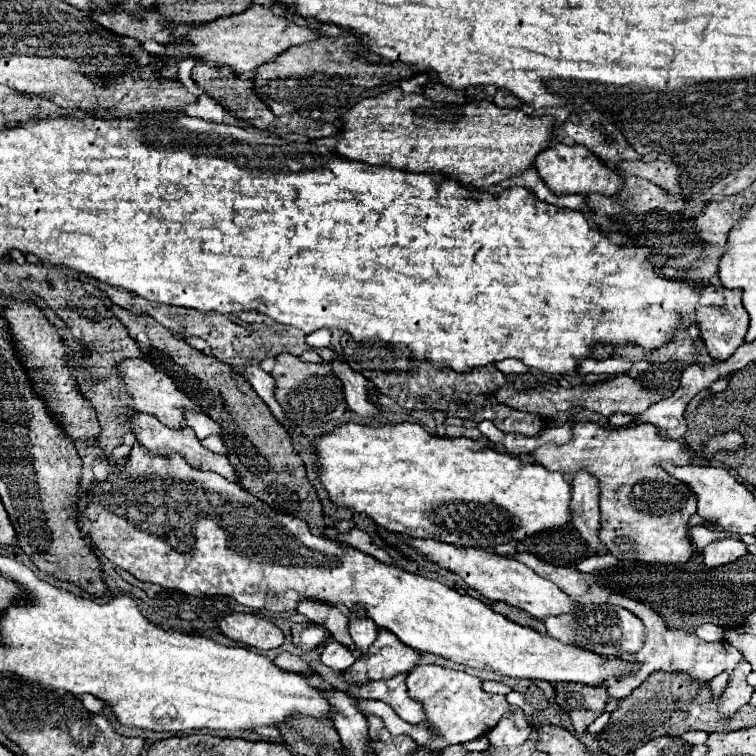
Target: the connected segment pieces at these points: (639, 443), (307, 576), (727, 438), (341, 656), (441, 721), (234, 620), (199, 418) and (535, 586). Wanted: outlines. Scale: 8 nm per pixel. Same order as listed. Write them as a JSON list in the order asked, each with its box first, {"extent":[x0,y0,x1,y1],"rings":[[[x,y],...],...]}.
[{"extent":[532,422,706,562],"rings":[[[576,422],[572,426],[572,440],[566,444],[544,444],[534,450],[532,460],[542,464],[552,472],[562,472],[574,476],[582,468],[588,470],[600,482],[600,542],[618,560],[640,560],[640,562],[686,562],[694,548],[688,540],[688,518],[696,512],[696,498],[690,494],[688,486],[676,482],[666,470],[660,470],[656,462],[676,462],[676,466],[696,464],[706,460],[704,456],[694,456],[678,440],[664,438],[652,424],[630,424],[624,428],[600,428],[592,422]]]},{"extent":[76,444,636,686],"rings":[[[134,444],[128,460],[124,464],[118,464],[118,470],[110,472],[106,482],[98,482],[94,480],[88,488],[80,486],[78,490],[78,500],[76,500],[76,518],[82,526],[84,520],[90,522],[90,528],[88,530],[88,536],[92,540],[92,548],[94,550],[100,550],[112,564],[124,568],[126,572],[130,572],[134,578],[142,580],[142,582],[152,582],[152,584],[158,584],[162,588],[170,588],[170,590],[180,590],[184,594],[190,594],[190,596],[228,596],[228,598],[234,598],[238,604],[244,604],[244,606],[250,606],[250,608],[266,608],[266,610],[272,610],[272,612],[290,612],[290,610],[296,610],[298,604],[302,600],[318,600],[318,602],[324,602],[324,604],[330,604],[330,606],[346,606],[350,612],[362,612],[364,610],[364,616],[374,620],[374,624],[378,628],[384,628],[388,632],[392,632],[396,638],[400,638],[402,644],[410,646],[412,650],[416,652],[430,652],[430,654],[436,654],[436,656],[442,656],[446,660],[452,660],[456,664],[462,664],[462,666],[472,666],[472,668],[482,668],[482,670],[490,670],[494,674],[504,674],[504,676],[516,676],[516,678],[538,678],[538,680],[548,680],[548,682],[582,682],[582,684],[588,684],[588,686],[596,686],[596,684],[604,684],[606,678],[610,676],[618,676],[618,674],[628,674],[628,670],[636,670],[636,666],[632,666],[632,662],[624,662],[620,658],[604,658],[604,656],[598,656],[598,654],[592,654],[588,650],[582,650],[582,648],[570,648],[568,644],[562,644],[558,642],[556,638],[548,638],[546,634],[540,634],[532,628],[524,628],[524,626],[516,626],[514,622],[510,622],[508,618],[492,612],[484,602],[472,598],[472,596],[462,596],[458,594],[456,590],[436,582],[436,580],[428,580],[428,578],[422,578],[422,576],[416,576],[416,574],[410,574],[402,568],[396,568],[396,566],[388,566],[388,564],[382,564],[378,562],[376,558],[352,548],[350,544],[344,544],[340,540],[330,540],[330,538],[324,538],[324,536],[314,536],[308,528],[308,524],[300,518],[294,518],[290,514],[282,514],[278,510],[272,510],[266,502],[262,502],[260,498],[254,498],[250,492],[246,492],[242,486],[236,486],[234,482],[228,482],[224,476],[216,474],[216,472],[202,472],[202,470],[196,470],[192,468],[182,454],[178,452],[172,452],[172,450],[164,450],[164,452],[150,452],[146,448],[142,448],[140,444]]]},{"extent":[704,434,744,452],"rings":[[[724,434],[724,438],[712,438],[706,444],[704,452],[718,452],[718,450],[736,450],[740,448],[744,442],[740,438],[740,434]]]},{"extent":[322,640,354,670],"rings":[[[330,640],[322,650],[322,664],[334,670],[348,670],[348,666],[352,666],[354,660],[354,654],[348,648],[340,646],[336,640]]]},{"extent":[356,666,510,750],"rings":[[[416,666],[408,678],[408,692],[412,694],[412,698],[416,698],[418,702],[424,704],[424,712],[426,712],[426,720],[430,722],[430,726],[434,728],[436,734],[432,734],[432,730],[424,724],[424,726],[408,726],[406,722],[400,722],[400,718],[396,718],[396,714],[392,714],[392,708],[384,706],[384,702],[356,702],[358,710],[362,714],[376,714],[378,718],[384,720],[386,728],[392,734],[408,734],[412,736],[412,740],[428,750],[438,750],[440,746],[450,746],[450,744],[464,744],[470,742],[486,732],[490,732],[498,720],[504,714],[510,714],[510,706],[506,702],[504,696],[498,694],[488,694],[482,690],[482,680],[478,680],[472,674],[460,672],[460,670],[448,670],[442,666]]]},{"extent":[218,614,284,650],"rings":[[[228,614],[218,622],[218,630],[230,640],[258,650],[272,650],[284,644],[282,630],[254,614]]]},{"extent":[186,410,220,440],"rings":[[[188,410],[186,412],[186,426],[188,428],[192,428],[194,430],[194,434],[202,440],[202,438],[206,438],[206,436],[210,436],[210,434],[218,434],[220,432],[220,426],[214,422],[214,420],[210,420],[206,414],[200,414],[200,412],[192,412],[192,410]]]},{"extent":[406,538,578,620],"rings":[[[406,538],[406,544],[414,550],[418,550],[426,560],[438,564],[444,570],[458,574],[470,588],[478,590],[484,598],[488,598],[492,602],[506,602],[510,606],[516,606],[538,620],[544,620],[546,616],[570,614],[578,606],[556,584],[540,578],[534,570],[530,570],[526,564],[522,564],[518,560],[498,556],[498,554],[488,554],[482,548],[462,548],[462,546],[454,546],[454,544],[444,544],[444,542],[432,540],[432,538],[428,538],[428,540]]]}]

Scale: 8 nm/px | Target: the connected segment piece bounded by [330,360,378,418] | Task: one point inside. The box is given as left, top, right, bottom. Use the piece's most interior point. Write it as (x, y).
(355, 391)

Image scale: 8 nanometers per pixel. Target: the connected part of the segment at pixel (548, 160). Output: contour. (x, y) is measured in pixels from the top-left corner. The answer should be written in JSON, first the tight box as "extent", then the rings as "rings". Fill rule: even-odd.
{"extent":[534,142,622,196],"rings":[[[556,142],[554,146],[542,150],[536,160],[534,166],[540,174],[540,178],[546,182],[546,186],[558,194],[586,194],[586,192],[600,192],[604,196],[612,196],[622,188],[622,178],[616,174],[616,170],[606,168],[588,148],[580,146],[580,144],[564,144],[564,142]]]}

